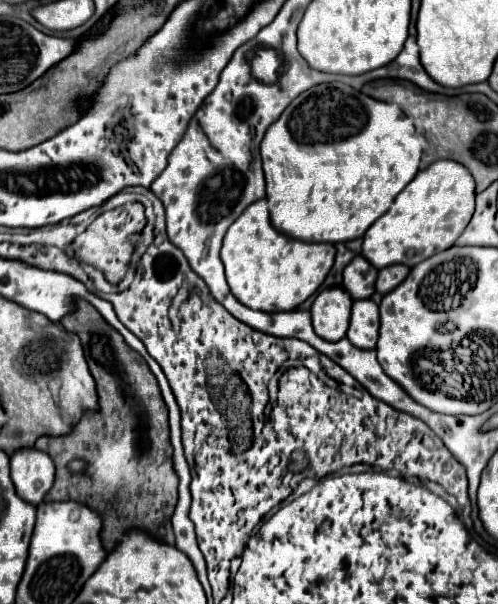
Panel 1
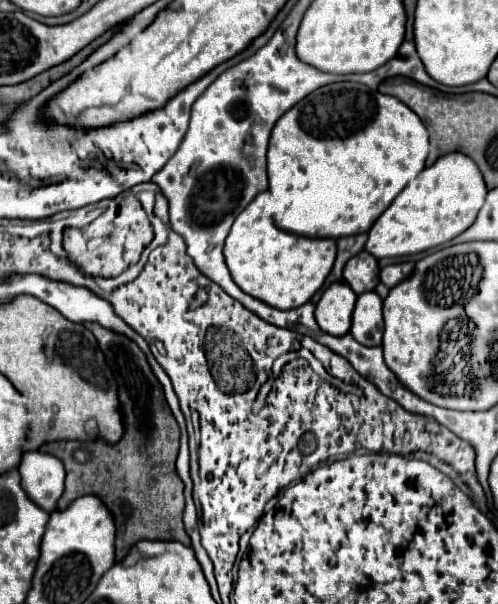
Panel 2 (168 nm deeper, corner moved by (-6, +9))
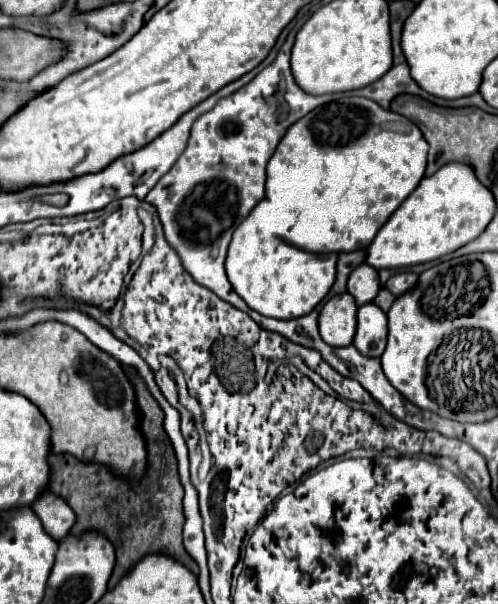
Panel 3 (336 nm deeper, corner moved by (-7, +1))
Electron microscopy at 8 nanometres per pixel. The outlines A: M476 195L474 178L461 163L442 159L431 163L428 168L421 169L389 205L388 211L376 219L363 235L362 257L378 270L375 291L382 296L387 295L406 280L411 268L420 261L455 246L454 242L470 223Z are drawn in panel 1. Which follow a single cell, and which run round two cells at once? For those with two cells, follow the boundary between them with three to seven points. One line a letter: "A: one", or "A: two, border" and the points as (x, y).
A: two, border (410, 268), (405, 264), (397, 263), (378, 270)

